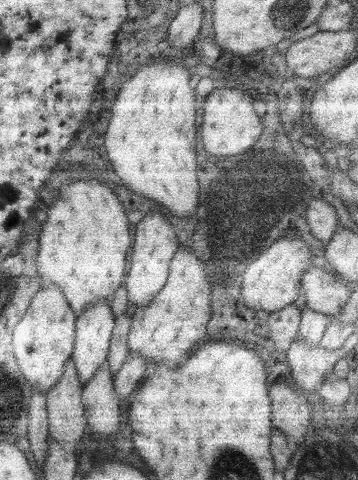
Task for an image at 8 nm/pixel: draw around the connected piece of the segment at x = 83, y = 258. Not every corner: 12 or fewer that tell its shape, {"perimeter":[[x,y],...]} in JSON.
{"perimeter":[[59,188],[38,234],[40,285],[77,315],[122,287],[125,204]]}

